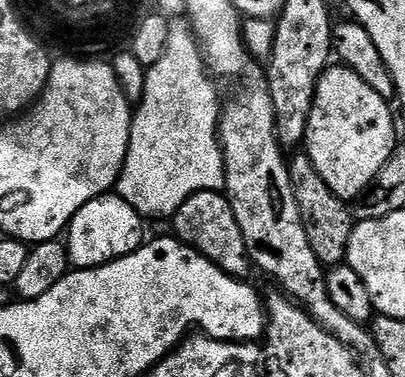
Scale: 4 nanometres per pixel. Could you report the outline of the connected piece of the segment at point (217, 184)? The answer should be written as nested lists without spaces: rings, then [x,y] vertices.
[[[173,24],[158,63],[147,66],[144,93],[132,119],[124,170],[114,189],[144,219],[171,218],[198,191],[221,192],[226,183],[218,136],[216,89],[189,26]]]

